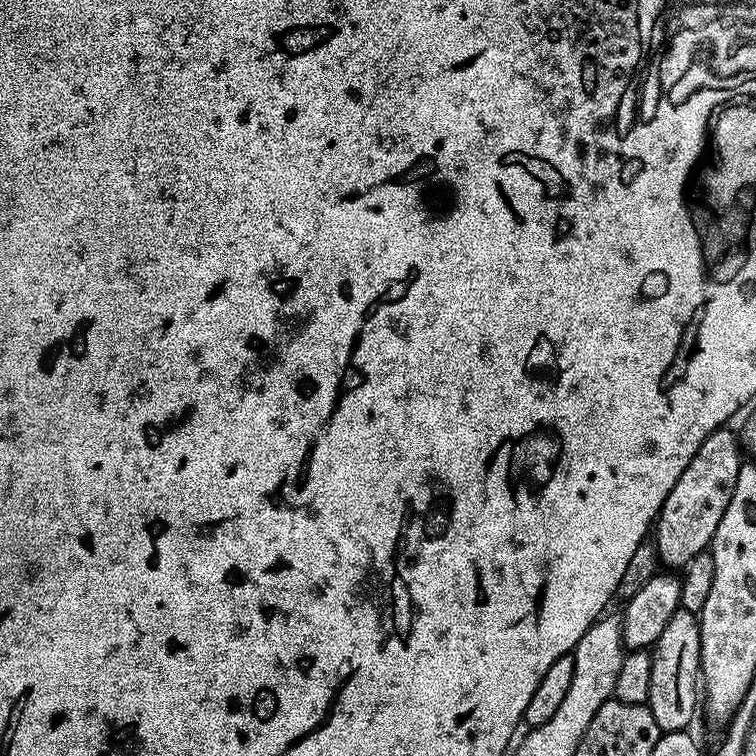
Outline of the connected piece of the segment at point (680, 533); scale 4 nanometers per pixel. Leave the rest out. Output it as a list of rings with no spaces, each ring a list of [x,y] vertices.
[[[725,426],[714,430],[706,438],[706,442],[702,442],[702,446],[695,448],[690,458],[690,466],[682,470],[682,478],[674,482],[674,490],[670,490],[666,502],[660,508],[660,514],[654,521],[654,545],[659,563],[664,568],[668,567],[665,569],[683,569],[684,564],[694,558],[694,554],[705,551],[712,543],[714,530],[718,530],[718,522],[722,522],[722,514],[734,494],[734,482],[738,482],[738,470],[742,463],[742,448],[738,443],[737,433],[730,429],[731,427]]]

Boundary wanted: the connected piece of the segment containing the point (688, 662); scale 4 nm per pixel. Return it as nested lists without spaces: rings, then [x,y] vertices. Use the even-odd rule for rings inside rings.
[[[679,611],[674,613],[666,630],[657,638],[651,649],[648,709],[654,714],[661,733],[683,732],[696,716],[698,708],[698,681],[700,680],[700,621],[697,613]]]

